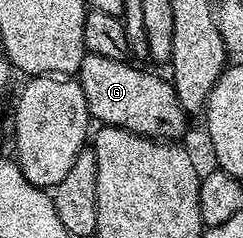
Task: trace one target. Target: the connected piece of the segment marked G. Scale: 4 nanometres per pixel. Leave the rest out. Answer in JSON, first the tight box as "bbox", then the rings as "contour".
{"bbox":[77,52,189,142],"contour":[[[84,52],[77,80],[81,91],[85,91],[87,109],[100,126],[112,125],[142,137],[174,142],[186,131],[189,121],[189,115],[177,99],[175,88],[166,76],[146,73],[131,64],[130,60],[105,59],[105,55]]]}

